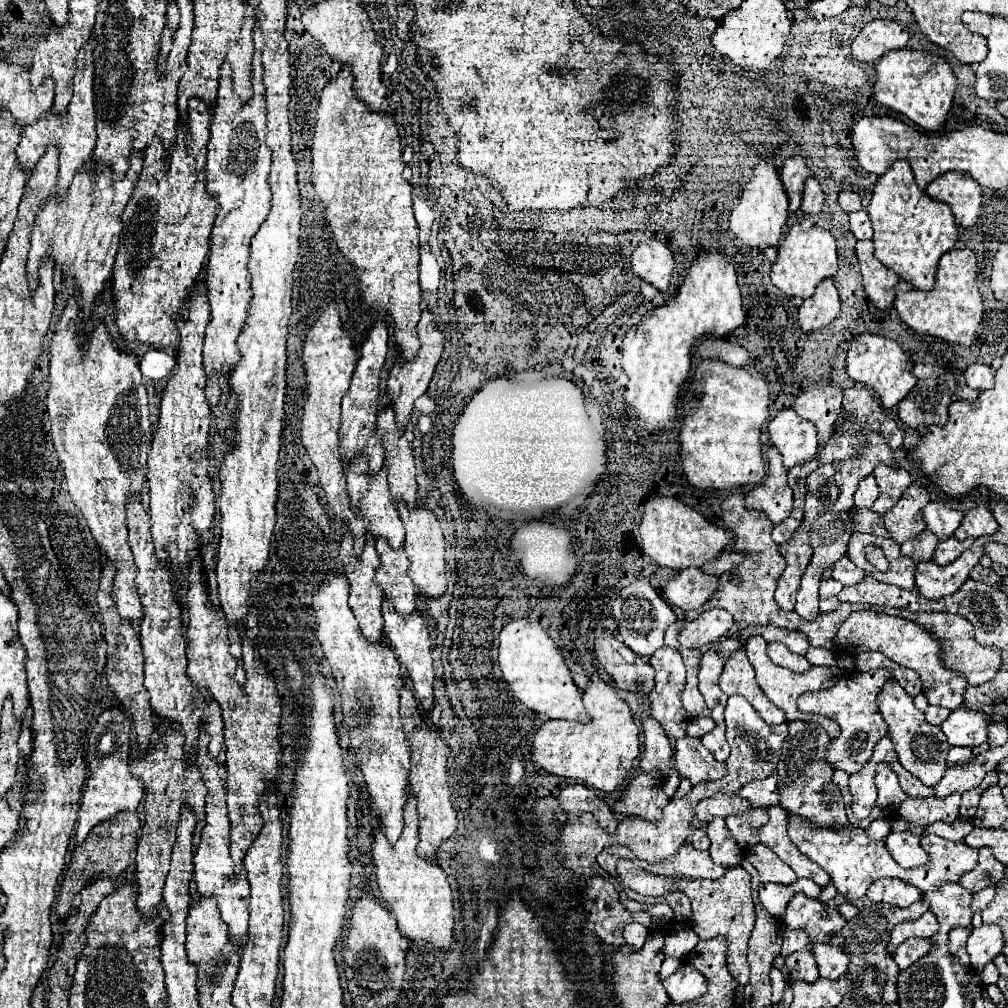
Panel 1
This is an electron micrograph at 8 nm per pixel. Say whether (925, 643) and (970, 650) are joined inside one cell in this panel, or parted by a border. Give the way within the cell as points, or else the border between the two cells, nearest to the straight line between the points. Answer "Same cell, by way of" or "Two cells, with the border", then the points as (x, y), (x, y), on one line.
Two cells, with the border (907, 620), (915, 622), (915, 624), (924, 628), (928, 633), (934, 634), (939, 639), (944, 667), (959, 673), (960, 677), (967, 680), (968, 685)

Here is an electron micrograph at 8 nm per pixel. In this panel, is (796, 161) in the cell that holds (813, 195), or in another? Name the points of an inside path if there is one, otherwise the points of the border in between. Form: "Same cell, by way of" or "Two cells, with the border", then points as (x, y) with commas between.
Two cells, with the border (800, 212), (800, 207), (803, 202), (804, 181), (807, 178), (809, 178), (809, 176), (811, 176)

